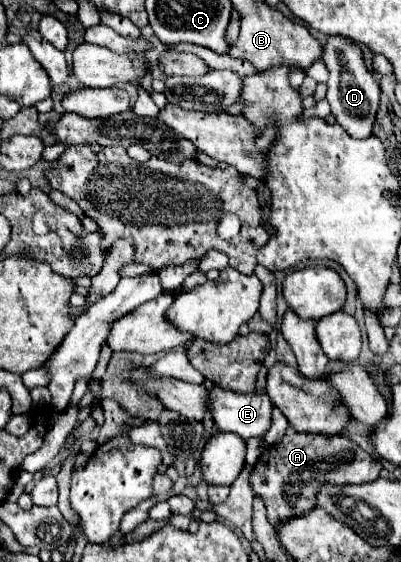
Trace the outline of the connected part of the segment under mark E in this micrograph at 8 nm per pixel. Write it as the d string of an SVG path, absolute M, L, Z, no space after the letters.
M215 384L207 390L207 414L219 432L233 432L243 440L263 436L271 426L273 404L265 392L241 394Z

